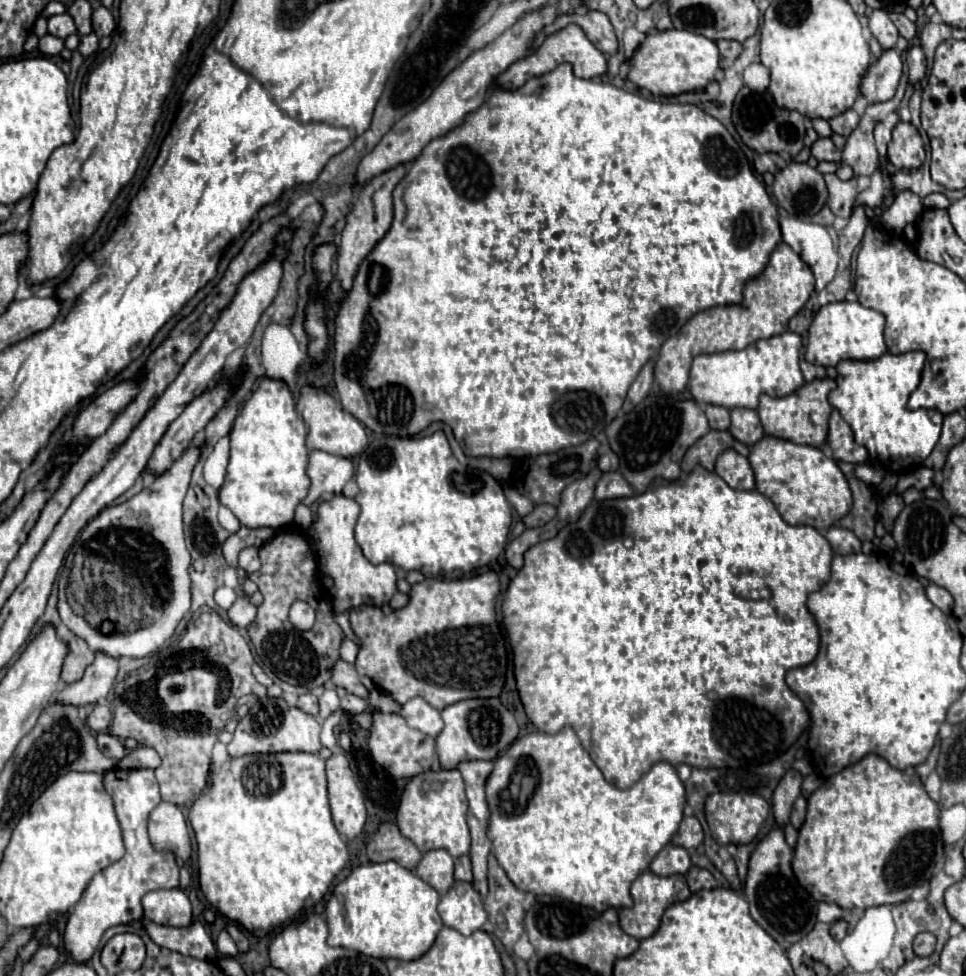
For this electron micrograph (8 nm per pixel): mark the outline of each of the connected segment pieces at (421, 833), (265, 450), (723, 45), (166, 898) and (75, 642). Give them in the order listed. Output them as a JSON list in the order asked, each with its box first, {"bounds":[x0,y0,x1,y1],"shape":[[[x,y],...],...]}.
[{"bounds":[397,770,471,858],"shape":[[[459,770],[423,772],[411,778],[403,790],[401,804],[397,810],[397,826],[421,852],[443,848],[453,858],[469,854],[471,834],[467,826],[467,796],[465,784]]]},{"bounds":[219,378,309,528],"shape":[[[263,378],[251,398],[245,402],[243,410],[235,418],[235,426],[231,430],[231,458],[227,466],[225,482],[219,490],[219,502],[227,506],[237,520],[247,528],[283,528],[291,524],[293,514],[301,498],[307,496],[309,476],[307,476],[307,460],[309,448],[305,444],[305,422],[295,410],[295,398],[289,386],[283,380]]]},{"bounds":[717,40,743,60],"shape":[[[719,40],[717,46],[719,46],[721,56],[729,58],[729,60],[735,60],[741,54],[741,50],[743,50],[743,44],[737,42],[737,40]]]},{"bounds":[143,890,191,926],"shape":[[[153,890],[143,896],[145,918],[165,926],[189,926],[191,924],[191,902],[183,890]]]},{"bounds":[61,638,95,682],"shape":[[[71,638],[67,642],[69,646],[69,654],[63,662],[63,670],[61,670],[61,680],[63,682],[75,682],[83,676],[83,670],[93,662],[95,652],[85,644],[85,640],[81,638]]]}]

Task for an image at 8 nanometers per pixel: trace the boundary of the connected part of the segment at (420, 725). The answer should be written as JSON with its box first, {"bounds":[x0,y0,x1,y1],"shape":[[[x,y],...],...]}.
{"bounds":[401,698,443,736],"shape":[[[411,698],[405,702],[401,716],[407,720],[407,724],[415,730],[421,730],[429,736],[437,736],[443,730],[443,720],[439,710],[435,710],[431,704],[427,704],[423,698]]]}

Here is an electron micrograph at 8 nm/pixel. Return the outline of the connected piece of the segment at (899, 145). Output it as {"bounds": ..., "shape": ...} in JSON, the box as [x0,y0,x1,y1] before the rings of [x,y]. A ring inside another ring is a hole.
{"bounds":[887,122,925,170],"shape":[[[899,122],[893,128],[893,138],[887,146],[889,160],[897,170],[919,168],[925,160],[925,146],[917,128],[909,122]]]}

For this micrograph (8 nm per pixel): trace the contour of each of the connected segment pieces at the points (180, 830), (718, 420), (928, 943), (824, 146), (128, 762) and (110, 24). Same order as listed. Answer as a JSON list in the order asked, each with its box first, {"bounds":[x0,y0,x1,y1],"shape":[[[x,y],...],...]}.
[{"bounds":[149,802,191,860],"shape":[[[161,802],[149,816],[149,836],[157,850],[169,850],[181,860],[189,860],[191,844],[183,812],[171,804]]]},{"bounds":[705,404,731,430],"shape":[[[707,404],[705,406],[705,414],[709,420],[709,426],[713,430],[729,430],[731,420],[729,420],[729,410],[723,406],[715,406],[715,404]]]},{"bounds":[913,932,935,956],"shape":[[[921,932],[917,934],[915,942],[913,942],[913,952],[915,956],[931,956],[935,950],[935,936],[929,932]]]},{"bounds":[811,138,841,164],"shape":[[[819,138],[813,146],[811,146],[811,154],[821,162],[835,162],[839,164],[841,162],[841,150],[835,148],[835,144],[831,142],[831,138]]]},{"bounds":[117,746,161,770],"shape":[[[139,746],[139,748],[131,750],[125,758],[121,758],[117,762],[117,768],[137,770],[137,768],[157,768],[159,764],[161,764],[161,758],[159,758],[159,754],[153,748]]]},{"bounds":[93,6,115,38],"shape":[[[99,6],[93,12],[93,32],[103,38],[103,36],[111,36],[115,30],[115,18],[111,14],[111,10],[107,10],[105,6]]]}]

